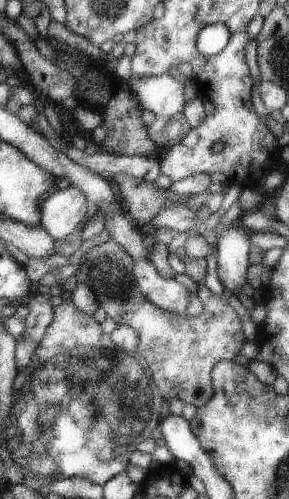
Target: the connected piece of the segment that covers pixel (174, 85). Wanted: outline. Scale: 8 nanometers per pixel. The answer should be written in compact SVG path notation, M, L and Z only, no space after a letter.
M169 73L146 79L132 76L128 84L147 117L173 117L185 109L184 84Z

